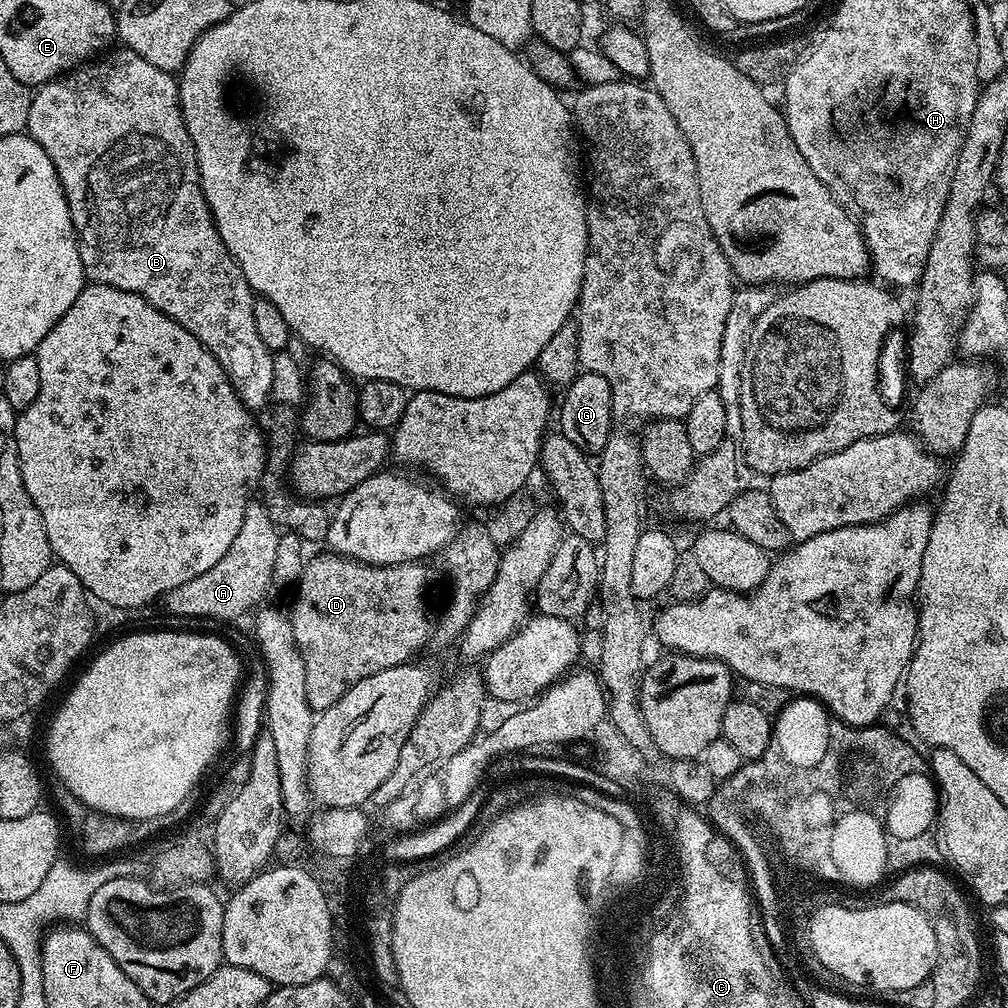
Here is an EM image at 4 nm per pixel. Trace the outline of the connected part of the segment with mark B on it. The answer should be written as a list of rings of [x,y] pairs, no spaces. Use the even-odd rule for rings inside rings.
[[[123,46],[117,47],[117,49],[117,52],[109,51],[107,55],[100,58],[105,58],[105,60],[97,59],[92,62],[97,62],[97,64],[89,63],[87,66],[77,66],[67,74],[58,76],[54,80],[47,80],[46,83],[39,85],[30,102],[30,114],[28,115],[27,135],[33,136],[38,144],[50,154],[50,160],[54,162],[54,168],[62,182],[64,197],[70,206],[72,229],[76,231],[76,239],[80,241],[80,257],[84,263],[84,275],[91,283],[114,286],[118,290],[126,290],[146,298],[155,308],[162,310],[162,314],[166,314],[171,320],[178,322],[186,330],[190,330],[190,334],[194,334],[194,338],[198,338],[198,342],[202,342],[202,346],[206,346],[206,350],[210,350],[210,354],[214,354],[218,366],[222,366],[222,370],[234,386],[241,402],[249,410],[264,407],[267,409],[272,400],[273,353],[269,352],[268,347],[262,343],[258,329],[254,326],[252,287],[246,282],[232,252],[226,250],[216,229],[210,206],[202,194],[194,142],[186,130],[186,122],[180,109],[180,85],[177,77],[173,73],[158,70],[158,66],[150,66],[150,62],[146,62],[146,58],[134,54],[134,50]]]

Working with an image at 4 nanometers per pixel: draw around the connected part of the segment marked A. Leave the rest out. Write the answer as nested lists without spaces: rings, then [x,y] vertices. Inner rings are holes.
[[[263,503],[248,504],[246,518],[242,518],[242,530],[238,530],[230,550],[226,550],[222,559],[210,566],[206,574],[198,574],[198,578],[166,593],[162,605],[170,615],[181,616],[184,620],[236,620],[248,611],[249,615],[263,601],[260,599],[264,591],[273,587],[274,558],[278,554],[280,538],[281,533]]]

